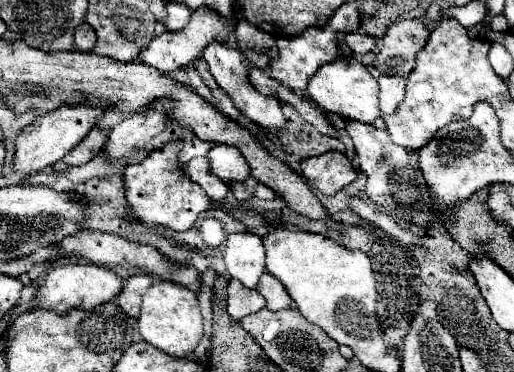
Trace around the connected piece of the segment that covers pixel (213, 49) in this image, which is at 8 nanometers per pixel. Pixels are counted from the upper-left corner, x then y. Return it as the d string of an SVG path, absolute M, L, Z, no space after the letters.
M210 43L202 52L202 57L208 64L210 74L218 82L218 86L232 98L234 106L256 126L264 128L270 134L278 134L284 130L284 114L280 110L280 102L276 98L268 98L258 94L248 82L248 68L244 66L244 54L240 50L230 50L222 43Z

